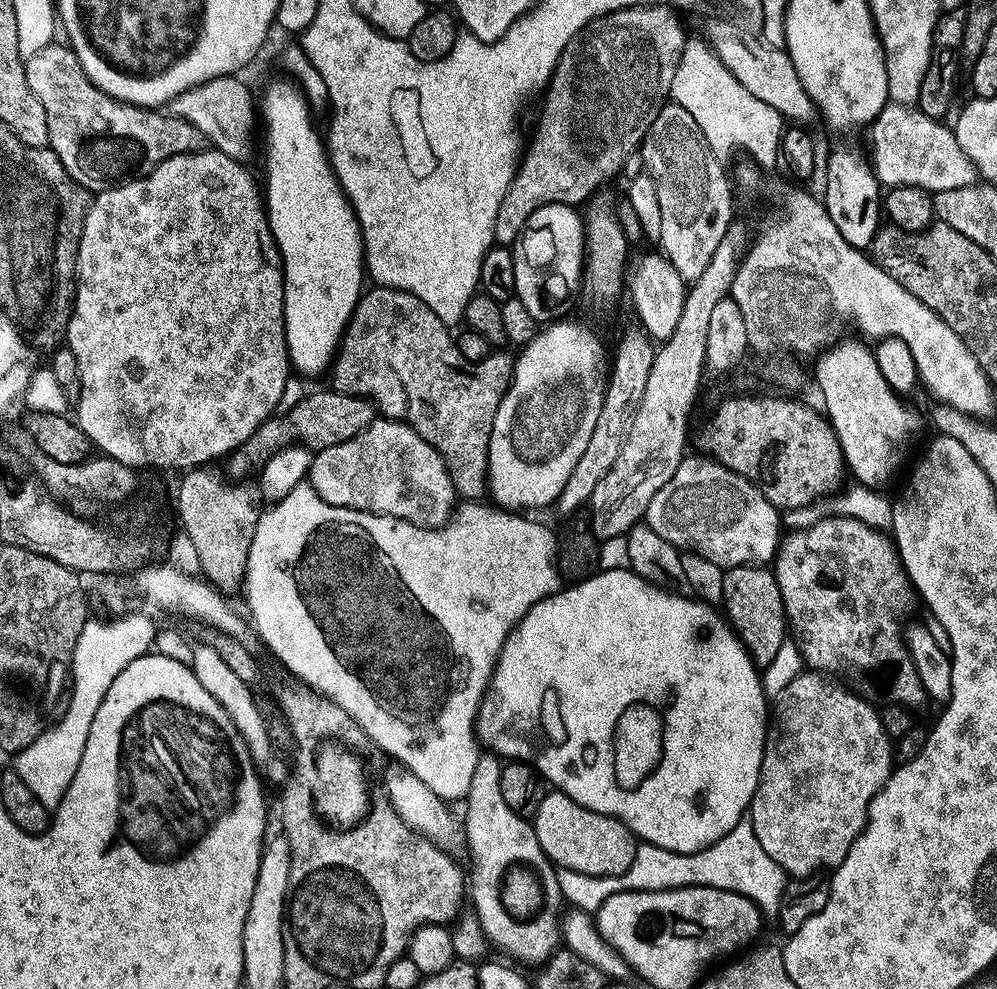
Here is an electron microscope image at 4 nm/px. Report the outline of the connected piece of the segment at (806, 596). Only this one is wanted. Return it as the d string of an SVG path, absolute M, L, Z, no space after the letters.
M825 515L809 528L789 531L781 539L774 557L774 571L778 590L782 590L784 615L791 635L800 648L803 663L811 671L843 678L851 691L865 698L885 696L883 699L887 703L913 710L925 703L924 688L915 662L904 645L902 624L899 623L900 616L907 614L914 601L914 592L904 573L899 552L881 529L872 528L854 517Z

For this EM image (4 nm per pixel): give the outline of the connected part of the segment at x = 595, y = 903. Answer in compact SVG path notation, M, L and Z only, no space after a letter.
M751 819L740 820L734 830L724 835L706 850L690 855L668 851L664 847L641 843L637 845L634 862L620 876L592 876L576 871L561 869L557 876L561 895L574 898L573 904L579 911L595 913L607 897L618 892L658 892L664 888L708 887L728 889L749 897L759 906L761 915L768 917L780 911L781 898L788 883L787 873L759 845Z

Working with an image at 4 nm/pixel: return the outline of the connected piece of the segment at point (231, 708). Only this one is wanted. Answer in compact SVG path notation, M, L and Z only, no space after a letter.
M197 643L193 647L190 667L192 673L198 678L198 682L202 682L202 686L210 693L210 698L218 701L222 710L226 710L226 714L234 722L234 726L240 732L240 737L246 742L253 764L262 769L265 777L280 775L283 777L286 769L284 770L280 764L272 764L272 736L268 733L268 724L264 721L255 698L252 697L253 689L248 687L246 682L242 682L229 666L226 666L225 659L217 650L211 649L208 645Z

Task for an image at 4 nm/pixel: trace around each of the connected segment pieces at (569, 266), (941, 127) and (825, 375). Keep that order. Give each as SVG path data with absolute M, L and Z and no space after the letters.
M547 204L540 207L527 220L512 249L515 254L515 297L526 306L526 310L537 320L537 323L546 324L557 319L561 315L562 304L575 291L578 292L582 284L584 227L581 215L569 204Z
M891 102L885 104L866 132L872 143L872 173L881 185L918 186L935 194L977 183L976 168L958 146L955 131L946 125L947 123L930 119L915 107Z
M841 338L835 344L819 353L816 364L816 384L820 387L820 396L824 399L823 411L826 419L836 432L840 443L840 449L844 455L844 462L847 471L850 473L857 485L864 485L866 488L883 489L883 484L895 474L912 444L912 435L920 424L920 416L912 408L903 404L901 393L895 392L886 382L882 370L878 370L875 351L867 348L865 341L860 338L847 340Z

